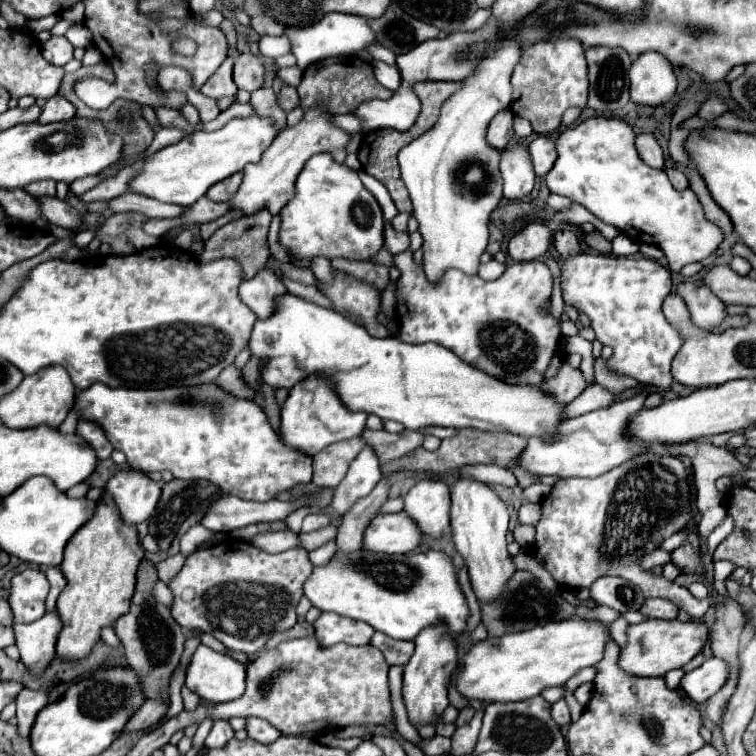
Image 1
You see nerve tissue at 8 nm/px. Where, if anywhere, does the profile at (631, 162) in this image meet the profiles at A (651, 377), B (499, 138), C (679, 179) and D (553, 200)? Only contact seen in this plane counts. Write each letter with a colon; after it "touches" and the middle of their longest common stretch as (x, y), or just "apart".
A: touches (667, 266)
B: apart
C: touches (671, 182)
D: touches (563, 195)

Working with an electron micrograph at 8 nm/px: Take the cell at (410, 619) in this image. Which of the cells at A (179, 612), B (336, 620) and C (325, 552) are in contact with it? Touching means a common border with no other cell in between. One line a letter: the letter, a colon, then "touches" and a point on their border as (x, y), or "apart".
A: touches (305, 580)
B: touches (351, 618)
C: touches (328, 561)

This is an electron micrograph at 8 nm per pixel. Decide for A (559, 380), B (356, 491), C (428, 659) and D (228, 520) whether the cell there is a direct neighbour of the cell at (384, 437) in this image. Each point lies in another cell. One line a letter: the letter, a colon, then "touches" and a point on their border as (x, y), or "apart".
A: apart
B: touches (374, 453)
C: apart
D: apart

